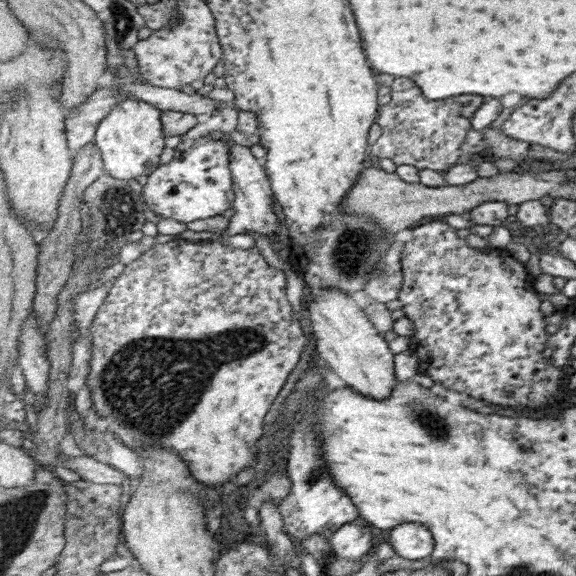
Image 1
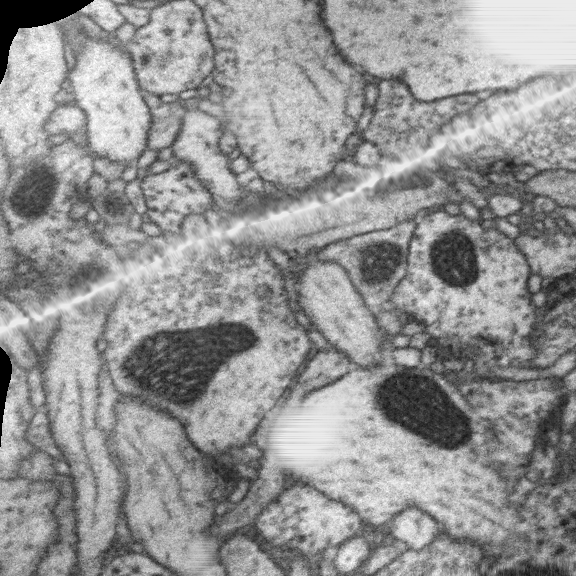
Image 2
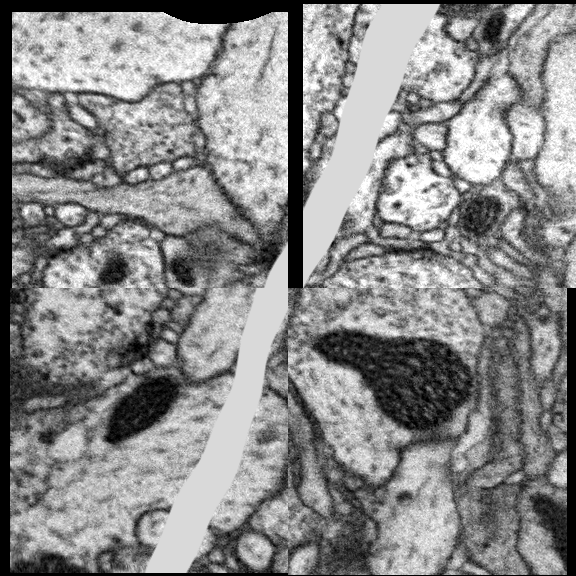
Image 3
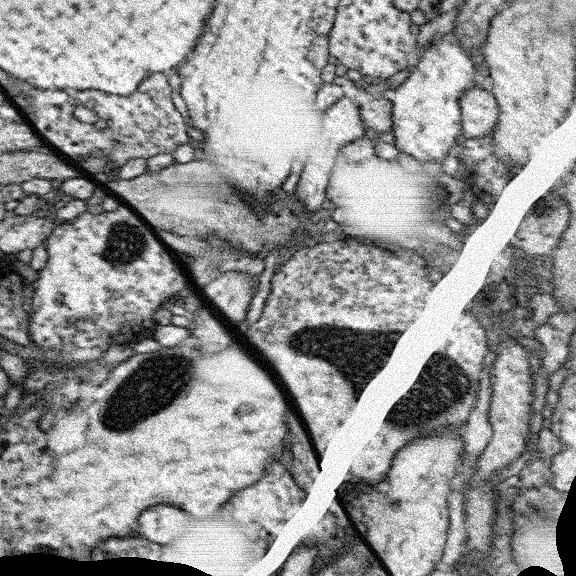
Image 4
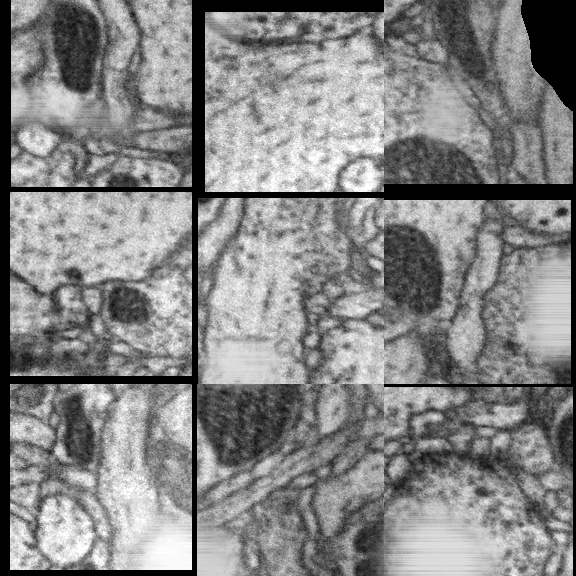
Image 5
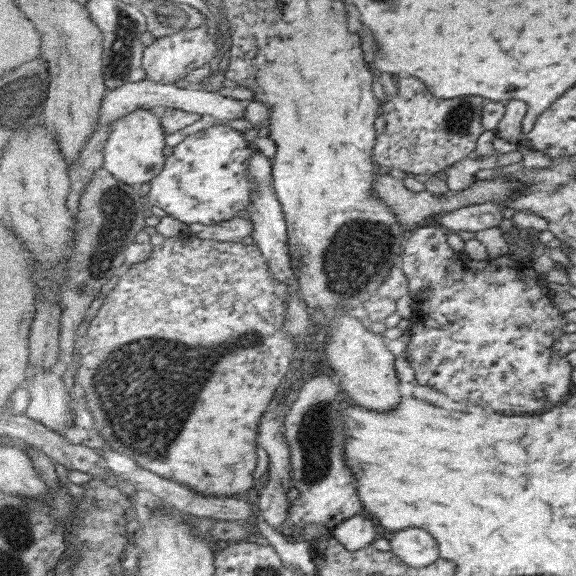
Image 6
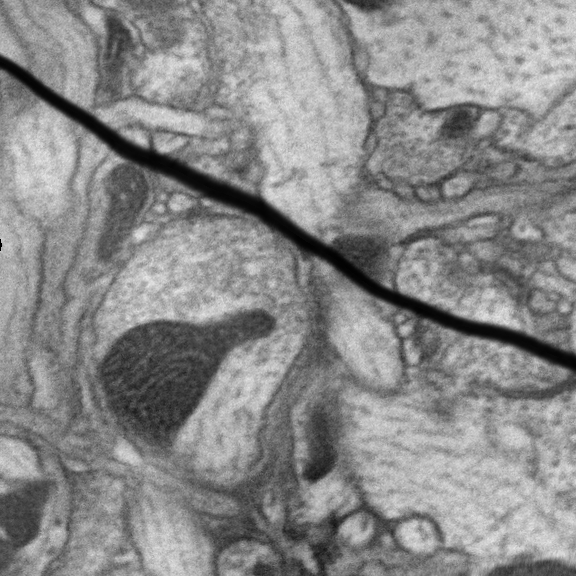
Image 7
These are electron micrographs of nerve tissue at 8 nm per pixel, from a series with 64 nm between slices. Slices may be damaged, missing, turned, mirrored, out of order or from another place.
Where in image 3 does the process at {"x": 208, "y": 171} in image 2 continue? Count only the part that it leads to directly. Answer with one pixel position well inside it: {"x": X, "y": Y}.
{"x": 357, "y": 216}

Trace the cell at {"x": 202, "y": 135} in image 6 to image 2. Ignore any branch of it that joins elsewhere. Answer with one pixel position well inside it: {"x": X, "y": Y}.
{"x": 171, "y": 197}

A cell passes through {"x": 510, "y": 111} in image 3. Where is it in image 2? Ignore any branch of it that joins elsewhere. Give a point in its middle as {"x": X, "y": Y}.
{"x": 70, "y": 119}

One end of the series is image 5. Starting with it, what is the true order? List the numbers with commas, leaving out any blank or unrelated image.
5, 6, 7, 1, 3, 4, 2

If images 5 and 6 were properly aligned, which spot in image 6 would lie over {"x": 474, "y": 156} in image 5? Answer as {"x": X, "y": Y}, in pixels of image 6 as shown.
{"x": 98, "y": 356}

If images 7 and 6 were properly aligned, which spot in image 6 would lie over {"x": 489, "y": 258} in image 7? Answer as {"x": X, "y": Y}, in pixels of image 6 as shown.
{"x": 495, "y": 244}

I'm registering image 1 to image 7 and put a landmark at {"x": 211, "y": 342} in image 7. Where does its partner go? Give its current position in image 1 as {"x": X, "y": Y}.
{"x": 204, "y": 357}

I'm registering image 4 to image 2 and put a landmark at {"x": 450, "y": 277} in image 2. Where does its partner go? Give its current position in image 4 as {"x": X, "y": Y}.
{"x": 130, "y": 259}

